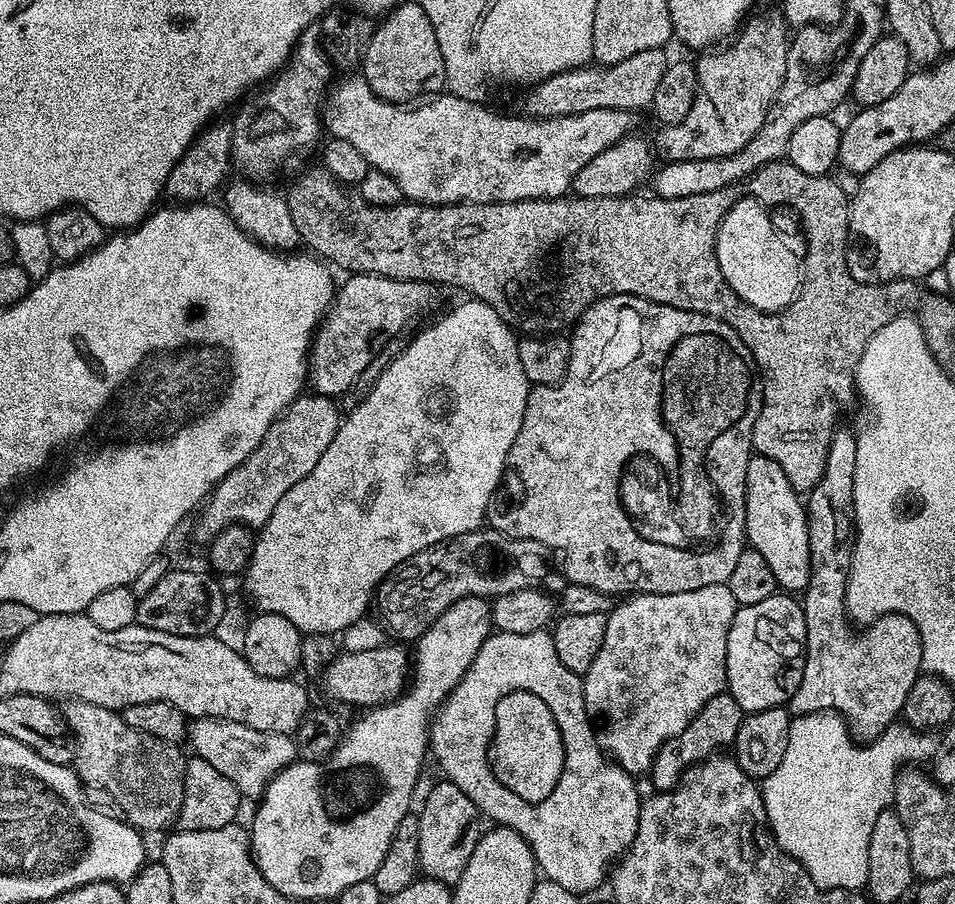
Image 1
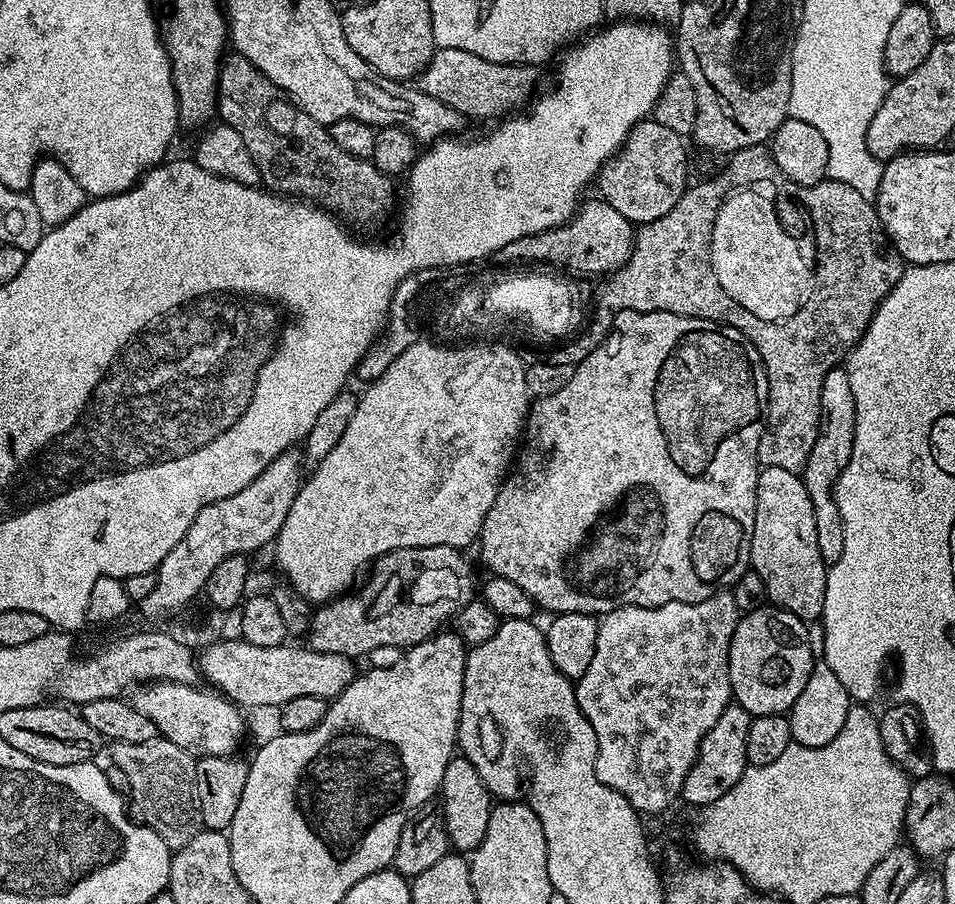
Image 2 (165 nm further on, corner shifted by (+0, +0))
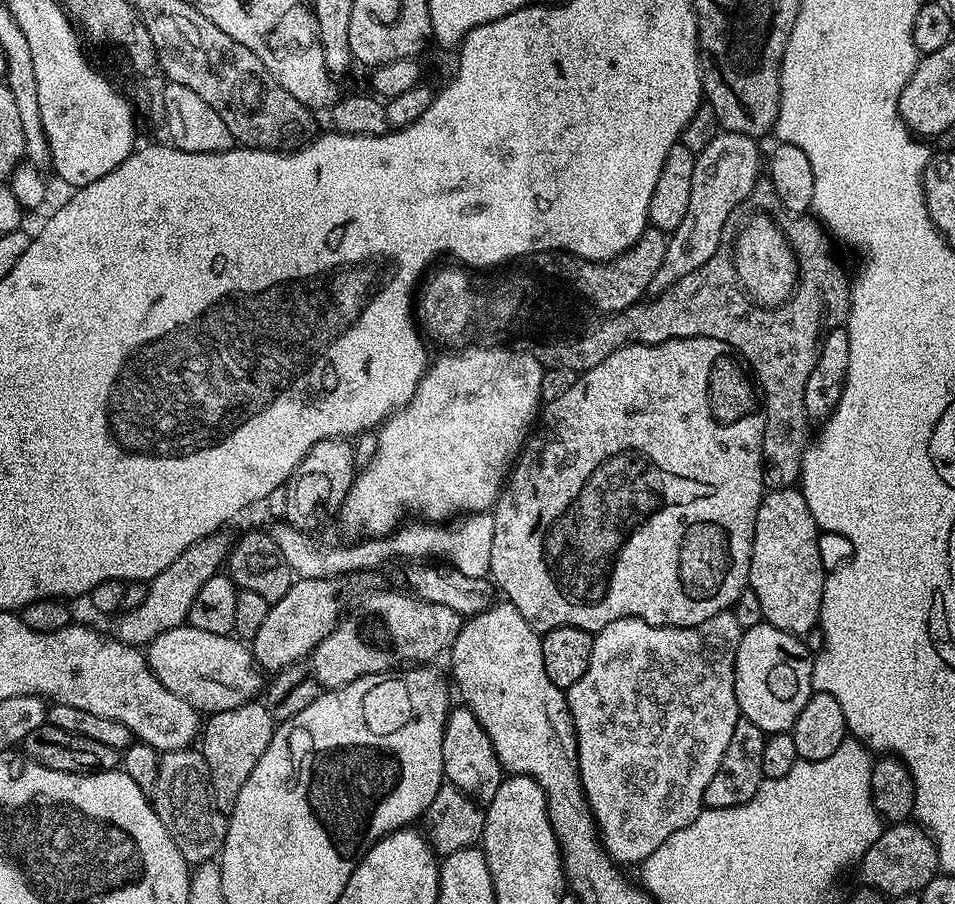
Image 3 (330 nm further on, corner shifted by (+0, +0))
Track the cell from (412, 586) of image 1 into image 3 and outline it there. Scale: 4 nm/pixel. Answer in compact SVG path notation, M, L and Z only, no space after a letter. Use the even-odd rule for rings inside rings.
M297 579L290 590L286 590L286 594L278 598L278 602L268 606L268 613L258 634L254 634L250 641L252 659L265 673L275 674L281 668L307 661L318 642L322 642L326 634L335 630L342 619L340 596L336 593L335 586L331 579Z

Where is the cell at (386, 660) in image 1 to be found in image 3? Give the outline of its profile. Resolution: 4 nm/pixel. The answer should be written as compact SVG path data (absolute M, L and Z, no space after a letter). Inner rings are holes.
M185 622L181 628L166 630L151 640L146 646L146 659L158 682L178 698L186 698L201 714L251 704L262 692L262 672L252 659L251 647L232 634L209 634Z

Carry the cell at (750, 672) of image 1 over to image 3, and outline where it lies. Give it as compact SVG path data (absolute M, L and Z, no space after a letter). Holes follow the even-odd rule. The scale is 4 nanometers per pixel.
M769 624L743 629L736 655L736 701L743 719L754 722L765 732L791 732L802 706L812 696L812 662L814 656L801 637Z

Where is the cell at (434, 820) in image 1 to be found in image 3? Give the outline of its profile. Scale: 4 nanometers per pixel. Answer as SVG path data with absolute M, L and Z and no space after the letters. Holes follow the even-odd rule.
M463 706L453 707L448 713L448 721L442 734L442 766L445 781L462 790L462 794L471 796L481 806L487 806L494 794L498 794L498 786L506 775L494 754L494 746L486 730L482 730L472 711Z

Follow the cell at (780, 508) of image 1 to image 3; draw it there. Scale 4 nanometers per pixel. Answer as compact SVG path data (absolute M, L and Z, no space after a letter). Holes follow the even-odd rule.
M799 487L774 488L765 491L762 502L758 506L748 575L748 587L754 590L754 594L758 594L758 603L762 606L765 624L774 626L778 630L786 630L801 638L807 637L808 633L819 625L826 575L824 560L820 557L820 539L822 539L821 533Z

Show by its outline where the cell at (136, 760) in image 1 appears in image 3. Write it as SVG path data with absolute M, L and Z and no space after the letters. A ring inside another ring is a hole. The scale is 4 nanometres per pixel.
M183 748L177 752L165 752L157 762L157 781L150 799L152 809L162 818L162 826L170 834L174 846L190 866L215 861L224 850L228 833L228 816L217 808L212 800L212 787L208 781L208 767L203 751L192 752Z

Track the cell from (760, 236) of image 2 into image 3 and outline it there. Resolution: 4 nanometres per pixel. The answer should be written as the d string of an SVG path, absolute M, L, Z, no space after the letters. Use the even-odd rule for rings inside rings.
M758 214L743 226L732 249L732 257L737 281L757 305L780 307L794 293L799 280L796 255L783 229L779 229L770 217Z

